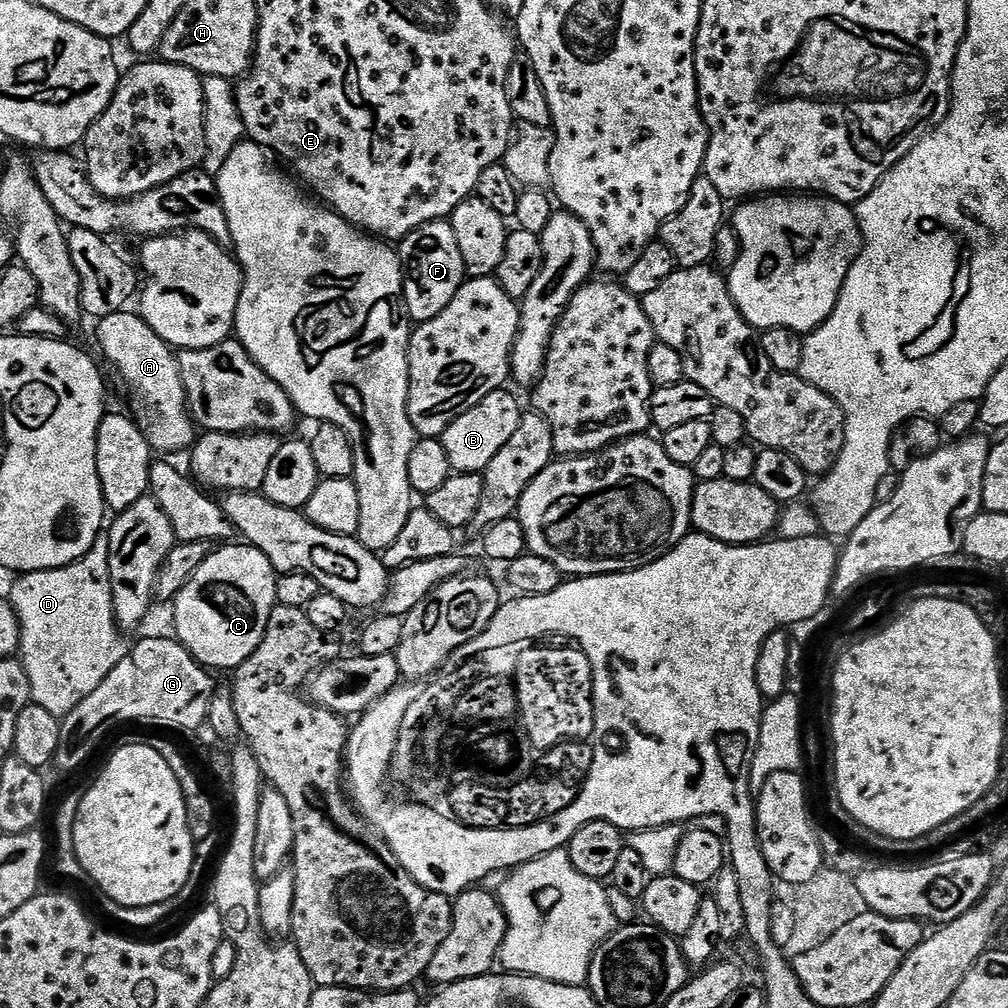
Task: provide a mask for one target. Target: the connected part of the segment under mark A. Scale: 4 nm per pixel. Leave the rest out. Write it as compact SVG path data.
M132 310L101 316L97 324L100 324L96 328L100 348L105 358L116 367L117 374L128 383L140 407L138 423L150 447L160 454L191 449L198 439L198 428L188 411L188 395L172 345L167 344L143 316Z

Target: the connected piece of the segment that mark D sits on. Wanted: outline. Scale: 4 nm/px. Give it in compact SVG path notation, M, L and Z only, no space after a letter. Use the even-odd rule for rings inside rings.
M101 534L94 546L80 560L54 570L26 572L15 577L10 603L20 623L20 650L18 659L26 670L30 682L31 703L50 710L61 718L70 714L86 694L92 694L102 686L106 674L122 662L129 645L124 644L122 629L116 622L112 591L110 590L110 554L108 537Z

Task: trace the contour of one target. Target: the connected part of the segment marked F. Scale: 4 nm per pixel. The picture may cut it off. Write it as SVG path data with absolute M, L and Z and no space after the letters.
M447 219L431 220L399 241L400 265L404 271L404 305L408 308L408 314L413 321L423 322L430 318L438 318L446 306L450 306L450 298L458 294L458 290L464 284L466 273L462 262L462 252L458 250L458 238L454 238L454 230Z

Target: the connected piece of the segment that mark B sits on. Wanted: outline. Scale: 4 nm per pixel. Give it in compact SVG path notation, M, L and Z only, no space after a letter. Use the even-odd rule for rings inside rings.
M501 390L486 394L478 406L466 410L438 437L440 445L446 450L446 458L450 458L453 473L474 472L483 473L484 469L494 462L494 454L510 442L514 430L518 430L518 422L522 415L522 407L516 401L516 396L509 390Z

